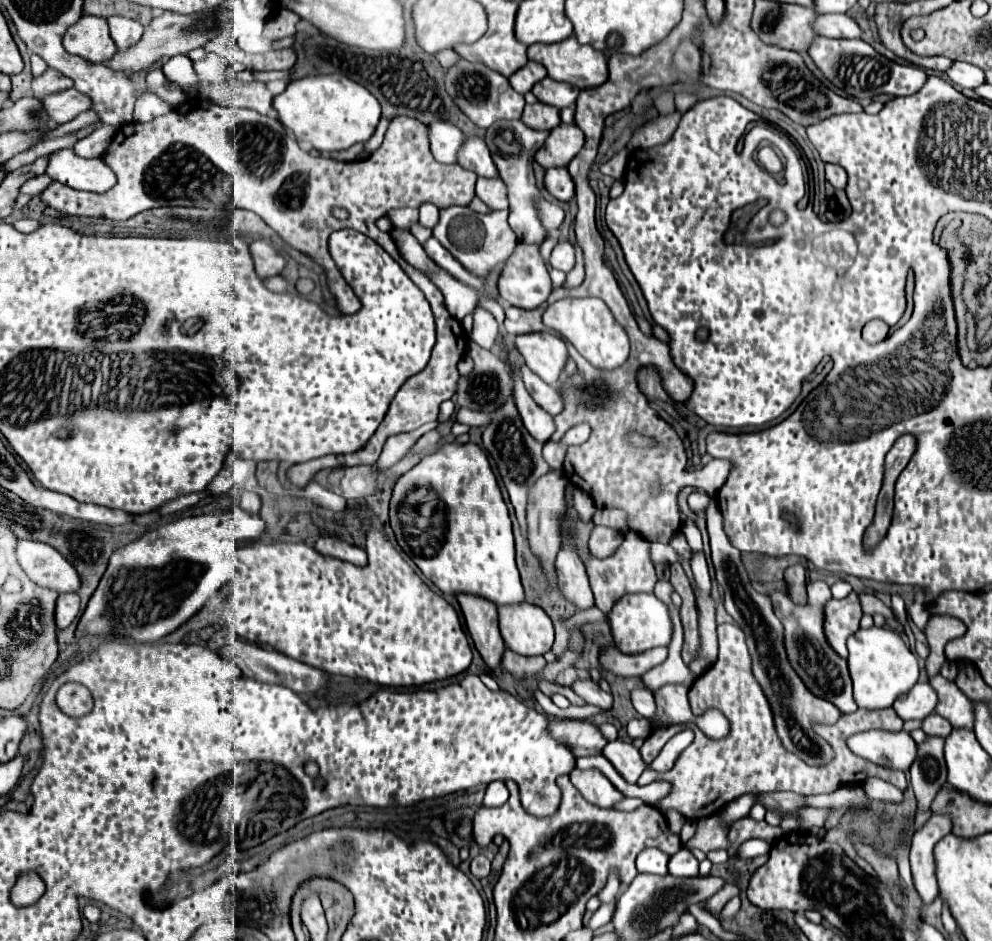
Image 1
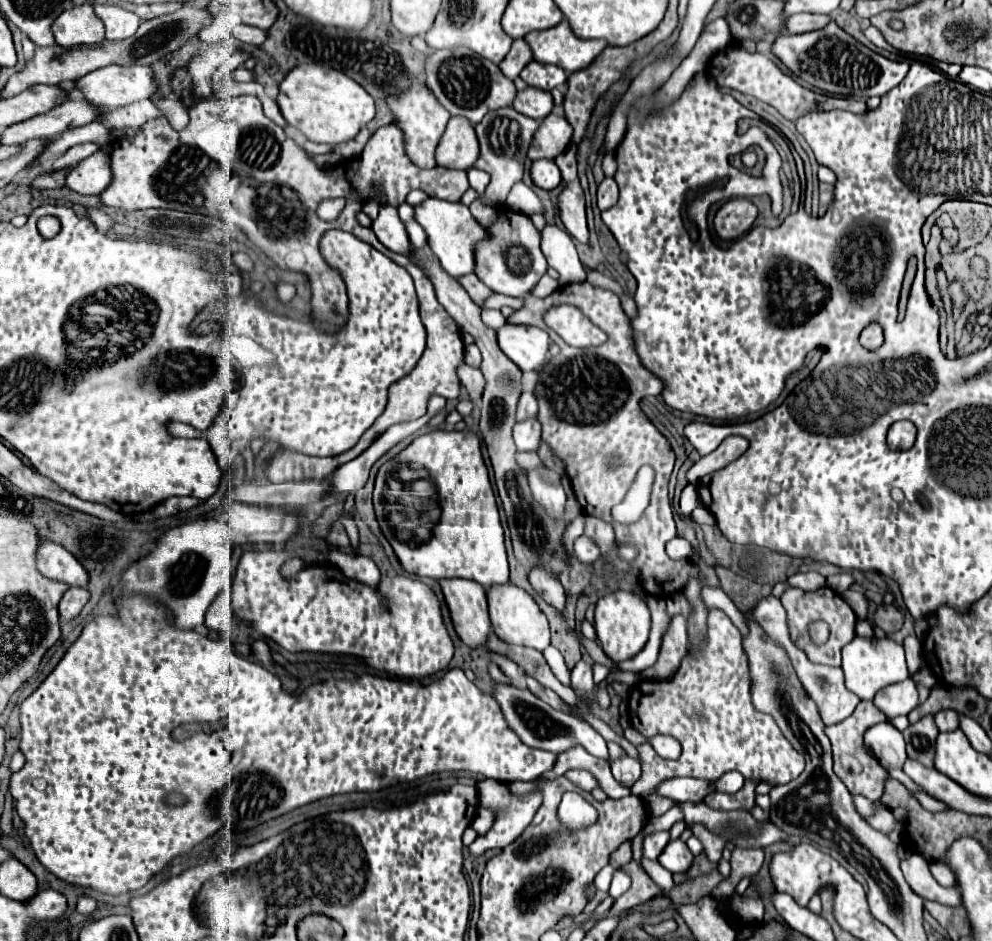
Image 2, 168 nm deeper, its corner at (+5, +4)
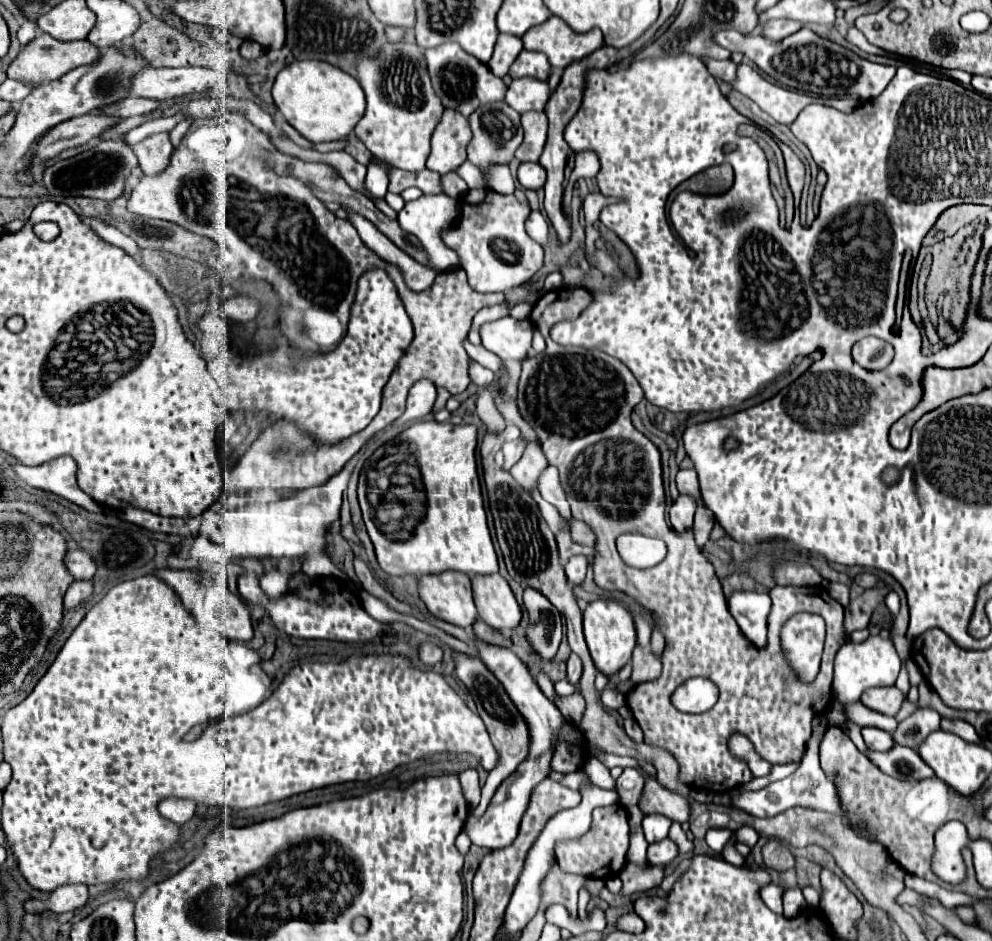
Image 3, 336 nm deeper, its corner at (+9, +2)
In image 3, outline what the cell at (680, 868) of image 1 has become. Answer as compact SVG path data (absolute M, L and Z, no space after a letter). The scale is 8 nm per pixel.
M671 839L657 841L657 843L649 845L649 849L647 849L647 859L649 859L651 865L667 867L677 855L679 855L679 849L677 849L677 845Z

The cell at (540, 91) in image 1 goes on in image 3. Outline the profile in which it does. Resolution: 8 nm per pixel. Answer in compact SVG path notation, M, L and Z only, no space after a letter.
M521 51L521 55L515 59L515 63L511 65L509 75L513 79L521 79L521 77L535 77L539 81L547 81L551 75L551 65L547 61L545 55L541 53L533 53L533 51Z

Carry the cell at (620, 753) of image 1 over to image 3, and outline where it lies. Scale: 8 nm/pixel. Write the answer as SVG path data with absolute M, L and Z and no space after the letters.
M625 769L619 779L617 779L617 791L621 797L621 803L629 807L637 807L639 793L643 789L643 777L639 775L637 769Z

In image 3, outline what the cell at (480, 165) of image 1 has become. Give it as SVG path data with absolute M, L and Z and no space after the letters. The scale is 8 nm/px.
M445 109L431 137L431 155L427 159L427 169L439 175L455 171L467 159L469 139L469 121L461 113Z

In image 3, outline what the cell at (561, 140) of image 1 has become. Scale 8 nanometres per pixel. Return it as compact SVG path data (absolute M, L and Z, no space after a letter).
M527 111L521 115L521 125L525 129L525 139L517 149L519 161L539 161L541 151L547 143L547 115L537 111Z

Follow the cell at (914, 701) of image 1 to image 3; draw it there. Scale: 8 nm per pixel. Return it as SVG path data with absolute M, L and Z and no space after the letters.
M895 685L893 687L875 687L875 689L867 689L861 697L861 703L877 713L883 715L891 715L895 717L897 711L901 709L905 701L905 693L899 691Z

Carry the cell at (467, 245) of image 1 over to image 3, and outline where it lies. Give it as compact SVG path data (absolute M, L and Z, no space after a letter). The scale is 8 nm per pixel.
M445 193L443 195L421 195L417 201L405 203L405 207L399 211L399 217L397 217L401 229L413 233L421 241L431 267L441 273L453 271L459 267L457 253L451 247L445 247L445 241L441 239L441 235L447 231L447 227L455 227L457 219L459 219L459 203L457 203L457 199L453 199Z

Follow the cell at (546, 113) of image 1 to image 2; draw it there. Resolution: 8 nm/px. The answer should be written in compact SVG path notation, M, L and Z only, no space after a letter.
M527 87L523 91L517 93L515 101L513 101L513 109L541 121L543 117L547 117L553 109L553 97L549 91L543 89L535 89L535 87Z

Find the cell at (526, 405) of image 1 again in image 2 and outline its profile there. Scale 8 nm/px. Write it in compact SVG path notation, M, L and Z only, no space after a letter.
M537 419L517 423L513 427L513 439L515 439L517 451L535 451L541 439L541 423Z

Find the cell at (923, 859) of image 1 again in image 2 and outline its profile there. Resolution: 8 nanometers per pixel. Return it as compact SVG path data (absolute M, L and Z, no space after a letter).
M909 855L903 863L901 863L901 871L909 883L909 887L921 895L923 899L931 899L931 901L941 901L943 905L951 905L957 907L961 905L961 893L955 887L941 887L931 871L929 871L929 863L919 857L919 855Z

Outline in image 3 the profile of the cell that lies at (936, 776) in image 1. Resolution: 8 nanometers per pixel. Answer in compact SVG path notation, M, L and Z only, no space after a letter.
M918 708L911 717L899 723L899 727L893 733L893 739L897 745L917 749L927 739L927 735L937 729L939 729L937 712L929 708Z

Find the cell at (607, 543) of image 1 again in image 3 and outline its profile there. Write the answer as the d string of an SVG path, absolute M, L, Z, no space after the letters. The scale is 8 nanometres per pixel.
M573 555L569 559L569 563L565 565L565 573L567 573L567 579L575 585L581 585L583 579L585 579L585 573L587 573L587 557L585 555Z

